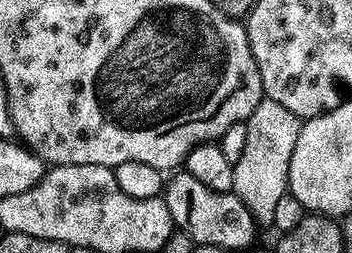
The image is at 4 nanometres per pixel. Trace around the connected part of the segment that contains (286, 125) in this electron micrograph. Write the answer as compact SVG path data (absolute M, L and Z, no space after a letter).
M272 96L262 97L261 103L255 108L255 112L251 112L251 116L245 122L247 144L243 144L243 156L239 156L239 160L232 163L232 193L236 194L239 200L243 200L245 206L253 214L253 221L262 227L272 227L279 196L283 196L288 191L291 152L295 152L295 140L299 140L301 124L302 119L295 117L291 112L287 112L287 108L283 108L283 104L277 104Z

